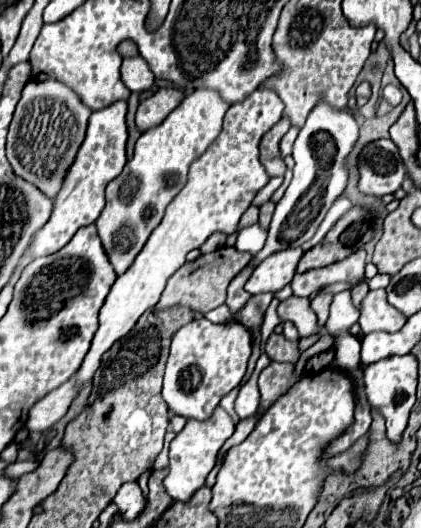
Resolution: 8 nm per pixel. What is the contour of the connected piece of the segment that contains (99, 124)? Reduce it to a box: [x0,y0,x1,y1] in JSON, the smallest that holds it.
[29,100,127,258]

